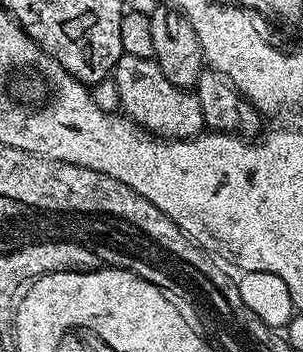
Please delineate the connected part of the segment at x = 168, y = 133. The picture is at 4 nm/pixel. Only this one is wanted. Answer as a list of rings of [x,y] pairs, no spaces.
[[[120,56],[115,63],[113,81],[119,95],[122,115],[131,117],[145,132],[165,140],[187,140],[204,131],[201,102],[194,91],[178,88],[165,78],[161,66],[153,58]]]

